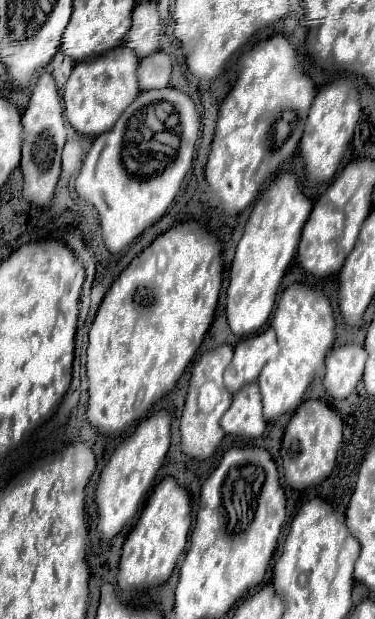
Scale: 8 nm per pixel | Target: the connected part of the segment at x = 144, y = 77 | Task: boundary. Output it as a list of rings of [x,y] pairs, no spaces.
[[[155,51],[153,55],[141,59],[139,63],[139,89],[149,91],[149,89],[163,89],[169,85],[171,77],[171,57],[163,51]]]

